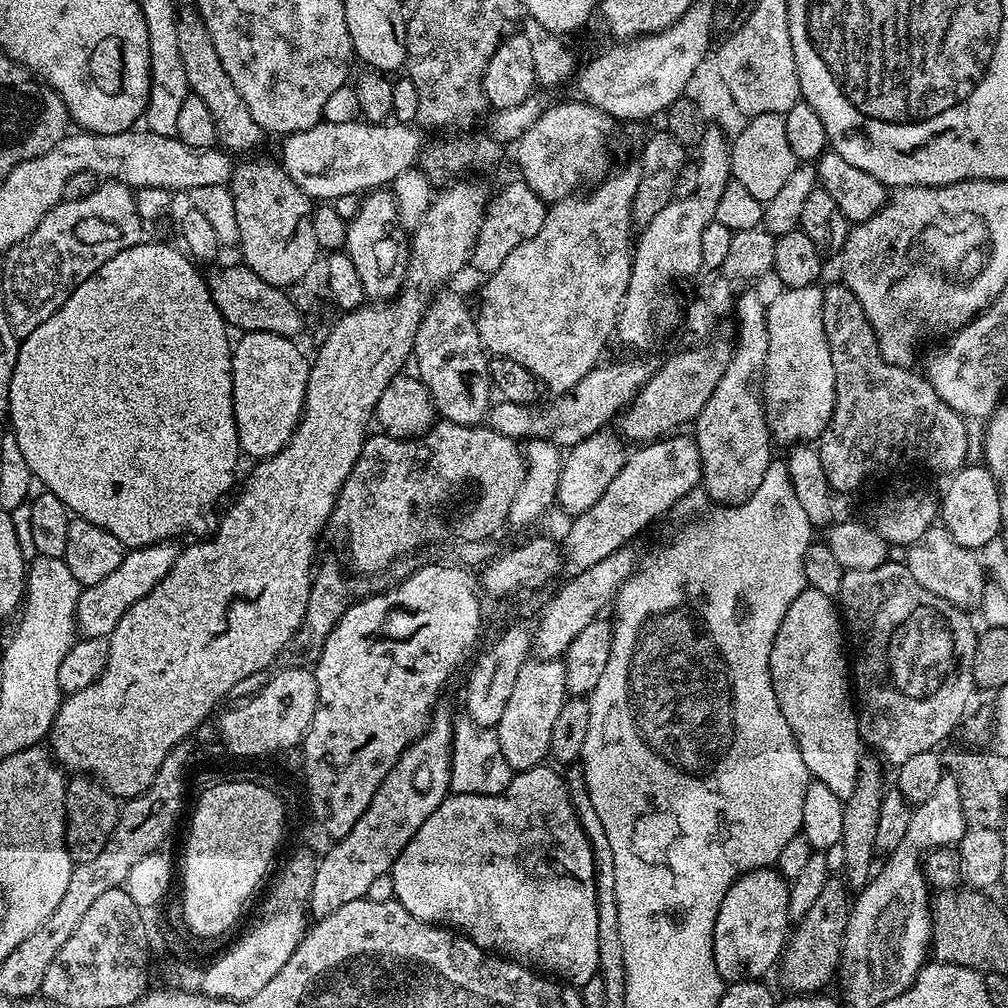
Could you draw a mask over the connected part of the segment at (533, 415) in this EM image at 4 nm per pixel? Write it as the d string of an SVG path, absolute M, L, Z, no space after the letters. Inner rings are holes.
M646 356L644 358L630 358L620 360L612 364L599 364L585 374L572 388L564 393L559 393L552 398L552 402L546 406L535 405L532 407L527 404L506 403L497 401L489 407L489 414L486 418L487 425L493 430L515 440L548 440L559 448L569 448L578 442L585 440L588 436L603 429L611 417L612 419L622 409L627 407L633 397L639 395L643 386L656 373L657 366L662 362L661 357Z

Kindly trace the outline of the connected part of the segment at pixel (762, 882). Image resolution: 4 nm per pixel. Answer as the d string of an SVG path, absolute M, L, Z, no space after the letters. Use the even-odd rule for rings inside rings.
M775 867L755 868L745 876L739 876L726 890L722 906L714 922L714 934L710 938L710 950L714 954L716 974L726 982L738 980L760 980L768 971L777 967L785 943L790 935L790 917L788 915L789 881L785 880Z

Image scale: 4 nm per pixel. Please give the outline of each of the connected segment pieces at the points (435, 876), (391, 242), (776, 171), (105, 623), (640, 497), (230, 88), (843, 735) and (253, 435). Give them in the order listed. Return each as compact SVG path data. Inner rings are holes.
M541 766L539 768L531 768L525 772L515 773L510 782L510 786L506 786L506 790L502 790L502 794L497 796L461 796L459 794L449 795L448 799L442 801L438 806L438 810L434 810L434 814L430 814L430 818L426 818L426 822L422 822L422 826L414 834L414 838L410 838L408 845L402 850L400 857L394 862L391 870L392 881L394 882L394 899L400 903L410 914L414 914L414 918L418 918L427 924L435 924L443 926L449 930L455 930L459 935L467 936L469 940L473 940L479 948L485 952L491 952L497 956L502 956L510 960L516 961L518 964L524 965L526 968L539 970L541 973L547 974L549 977L555 978L557 981L563 982L569 986L579 986L590 982L590 978L598 975L600 967L598 966L598 902L596 901L596 891L594 890L594 858L592 857L592 847L590 846L586 834L582 830L574 806L568 797L568 791L564 785L563 775L555 767Z
M372 190L361 199L354 218L348 221L344 248L358 270L358 279L362 281L362 290L369 301L393 300L400 293L408 269L410 244L396 218L396 201L391 191Z
M762 114L751 117L748 125L737 134L736 140L731 141L732 149L732 175L731 179L742 185L754 198L761 202L767 202L786 186L790 174L798 167L796 155L790 150L786 142L786 128L783 115Z
M172 542L151 544L145 548L134 548L125 551L122 562L102 582L94 582L94 586L84 588L78 598L76 607L76 627L81 637L111 636L114 626L138 602L146 596L166 576L176 561L177 545Z
M672 434L667 438L657 438L651 442L645 443L643 446L637 447L640 448L637 450L637 452L629 451L624 461L624 465L620 470L618 470L618 474L614 474L614 480L610 482L608 486L606 486L606 490L602 490L602 496L598 498L598 500L594 502L594 504L590 506L588 510L578 514L577 516L571 517L570 523L572 523L572 525L565 530L564 540L562 539L562 572L565 577L582 574L582 570L590 570L590 566L594 566L596 563L602 562L602 558L606 558L610 554L614 554L622 547L631 545L633 543L631 541L632 536L638 535L642 528L646 527L651 520L654 520L658 516L662 515L663 512L675 502L675 500L680 499L682 496L686 495L692 487L697 487L697 485L701 483L699 452L696 449L696 444L693 440L693 437L688 434L686 434L686 436L676 435L680 434Z
M181 3L176 9L176 25L178 26L178 51L182 54L182 66L186 66L186 82L191 95L202 98L203 104L210 109L214 117L216 144L229 154L236 152L252 152L266 136L264 129L254 122L250 114L250 106L242 102L242 94L238 94L234 82L230 82L230 74L226 74L222 66L222 58L218 58L218 50L214 50L214 38L210 38L210 30L206 30L206 22L198 14L195 3Z
M809 586L803 592L797 592L786 614L780 617L778 630L772 633L770 678L772 694L778 698L778 706L794 734L796 751L802 754L802 762L806 762L809 777L822 782L840 800L846 801L850 794L854 794L856 779L860 777L862 741L858 712L850 691L850 656L849 653L844 653L846 632L844 636L843 631L845 632L842 616L833 597L819 593Z
M245 332L239 339L232 350L232 401L236 433L241 453L245 457L256 456L252 458L261 461L288 443L296 421L303 413L310 360L302 354L302 350L298 350L295 339L273 332Z

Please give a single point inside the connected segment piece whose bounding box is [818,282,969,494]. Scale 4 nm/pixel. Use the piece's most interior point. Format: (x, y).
(885, 416)

